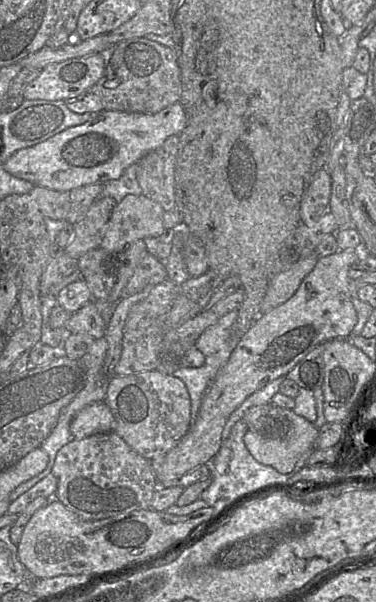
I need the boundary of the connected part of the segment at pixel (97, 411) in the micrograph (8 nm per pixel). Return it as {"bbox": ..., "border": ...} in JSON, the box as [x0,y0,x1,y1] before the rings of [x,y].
{"bbox":[70,401,115,440],"border":[[[105,401],[90,404],[79,411],[70,423],[74,440],[113,432],[115,419]]]}

